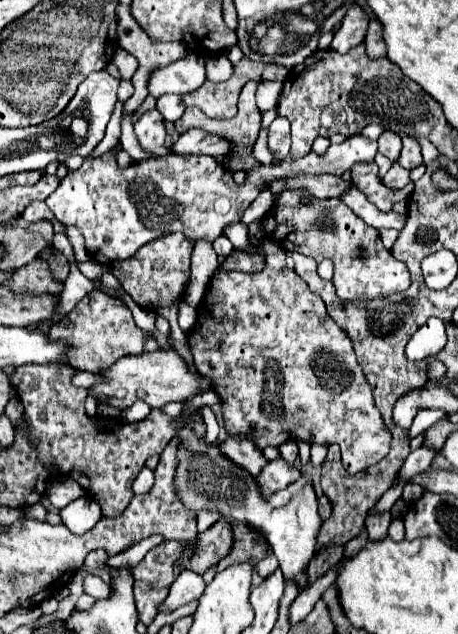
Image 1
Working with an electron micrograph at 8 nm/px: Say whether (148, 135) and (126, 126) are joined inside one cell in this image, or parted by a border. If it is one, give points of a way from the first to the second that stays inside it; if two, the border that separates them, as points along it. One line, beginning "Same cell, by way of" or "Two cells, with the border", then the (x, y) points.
Two cells, with the border (134, 122), (134, 130), (138, 137), (138, 144), (141, 144), (141, 147), (144, 150), (146, 150), (146, 152), (151, 152), (152, 154), (156, 155)

